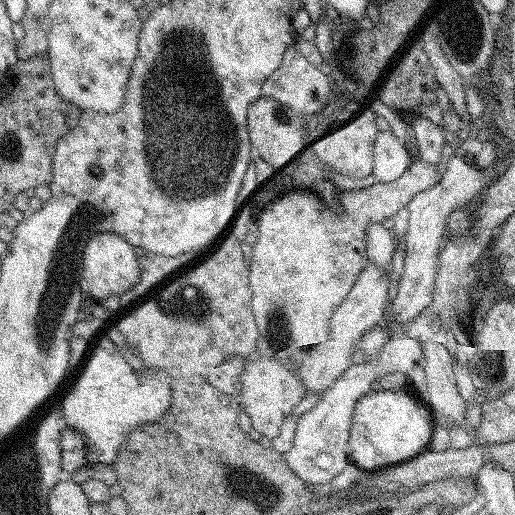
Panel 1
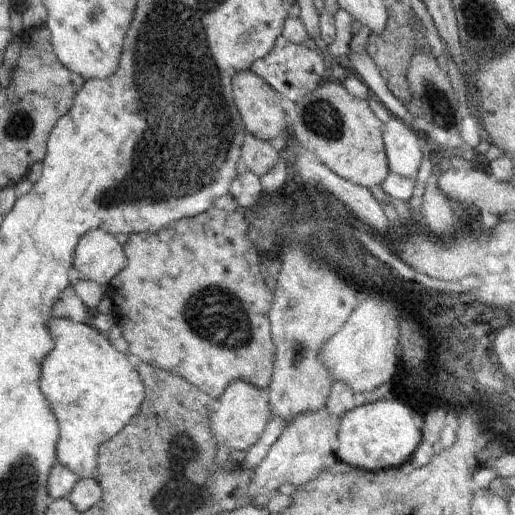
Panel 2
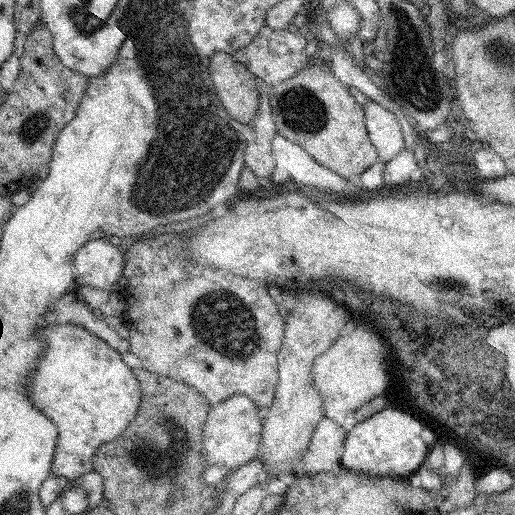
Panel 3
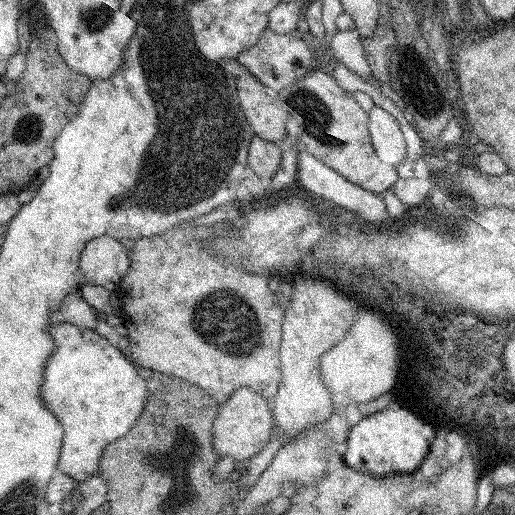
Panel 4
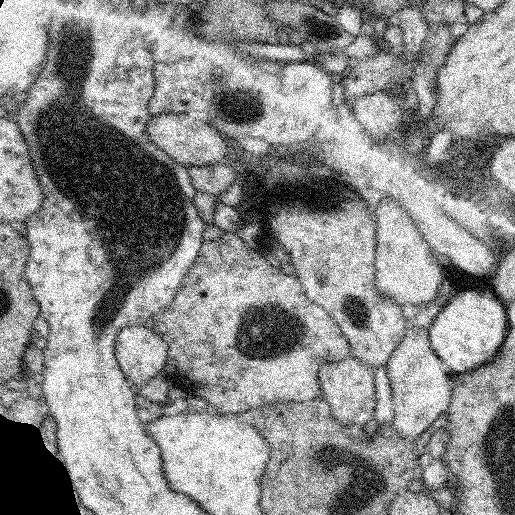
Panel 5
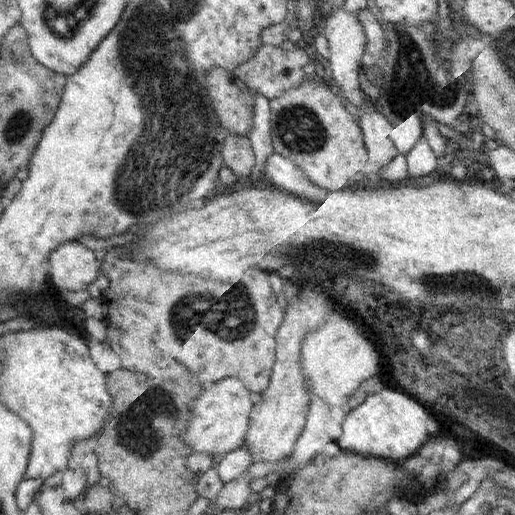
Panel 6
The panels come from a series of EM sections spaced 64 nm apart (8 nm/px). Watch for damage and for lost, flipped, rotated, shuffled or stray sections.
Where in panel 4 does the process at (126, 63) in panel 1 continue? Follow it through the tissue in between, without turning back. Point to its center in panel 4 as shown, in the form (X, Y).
(89, 0)

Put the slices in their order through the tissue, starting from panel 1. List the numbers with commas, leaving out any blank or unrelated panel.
1, 5, 2, 4, 3, 6

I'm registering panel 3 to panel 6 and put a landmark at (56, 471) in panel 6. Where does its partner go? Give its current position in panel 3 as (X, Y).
(75, 469)

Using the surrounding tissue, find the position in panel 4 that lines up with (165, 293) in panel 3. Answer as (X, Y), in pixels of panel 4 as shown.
(165, 291)

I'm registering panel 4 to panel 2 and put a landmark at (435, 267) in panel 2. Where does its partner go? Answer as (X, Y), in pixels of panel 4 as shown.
(445, 273)

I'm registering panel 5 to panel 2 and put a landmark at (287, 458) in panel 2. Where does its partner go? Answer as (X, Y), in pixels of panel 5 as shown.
(407, 403)

